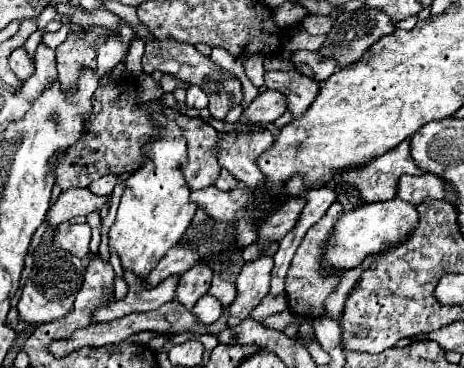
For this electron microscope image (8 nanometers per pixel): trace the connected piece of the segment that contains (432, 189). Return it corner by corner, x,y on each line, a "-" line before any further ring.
424,173
420,177
402,175
398,181
396,197
404,199
412,205
420,205
426,199
442,199
444,187
442,187
442,181
432,173

